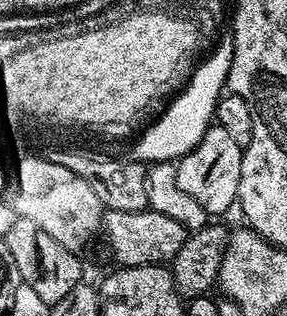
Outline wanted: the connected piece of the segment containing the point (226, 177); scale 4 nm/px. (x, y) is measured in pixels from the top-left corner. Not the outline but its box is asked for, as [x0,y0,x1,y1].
[177,124,244,215]

